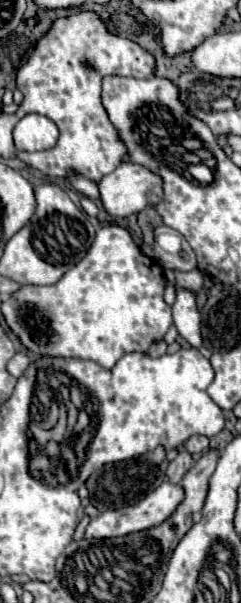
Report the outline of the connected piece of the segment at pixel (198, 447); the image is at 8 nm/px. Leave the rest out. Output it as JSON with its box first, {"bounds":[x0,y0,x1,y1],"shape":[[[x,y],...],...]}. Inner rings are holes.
{"bounds":[184,435,208,455],"shape":[[[200,435],[190,437],[188,441],[184,441],[184,449],[186,449],[188,453],[192,453],[192,455],[204,453],[204,451],[208,449],[208,437],[200,437]]]}

